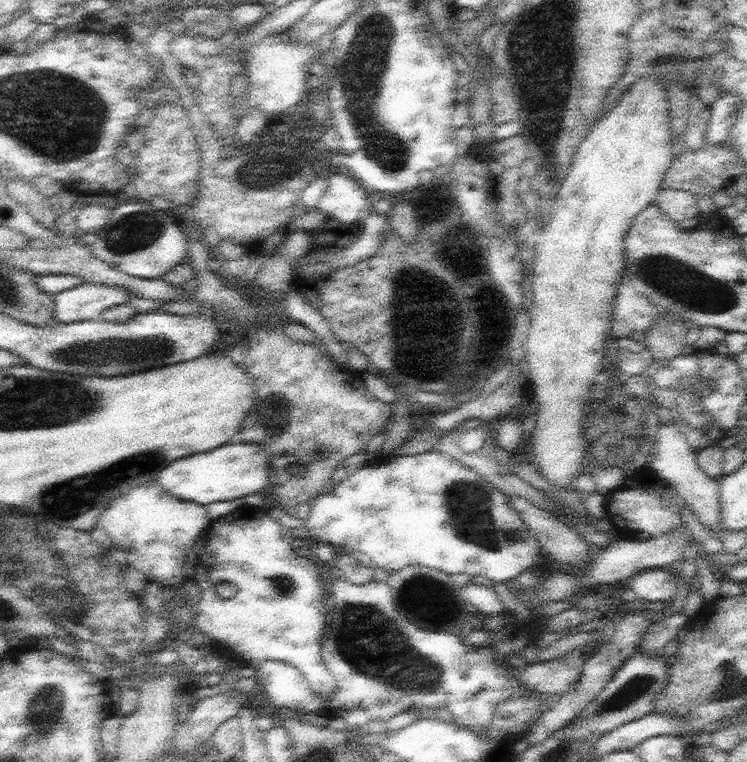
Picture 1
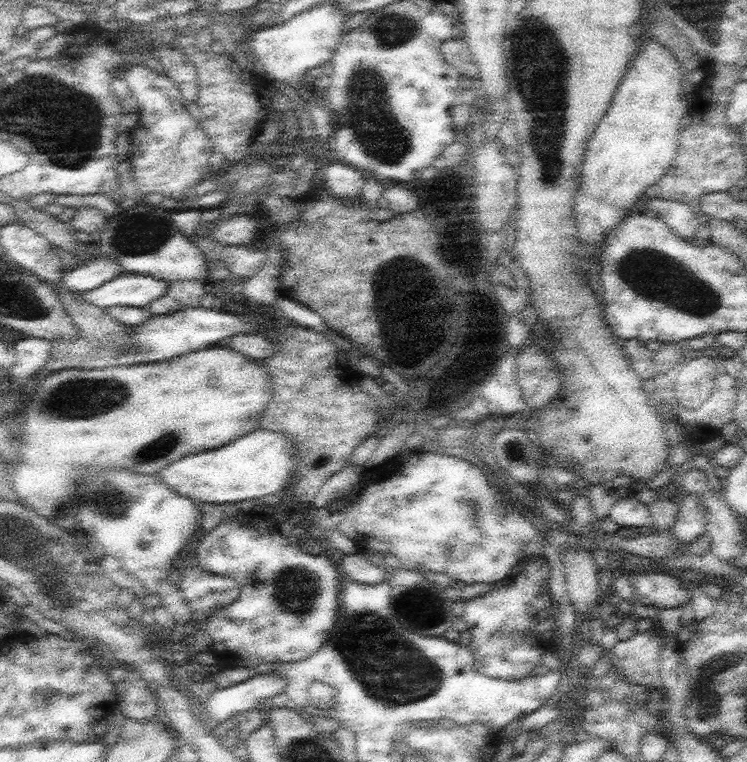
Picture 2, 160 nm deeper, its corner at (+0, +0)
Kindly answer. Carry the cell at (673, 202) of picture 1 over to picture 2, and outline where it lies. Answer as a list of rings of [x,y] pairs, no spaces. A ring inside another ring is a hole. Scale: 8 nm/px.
[[[649,199],[649,207],[655,210],[664,222],[684,240],[694,240],[701,224],[692,207],[679,200]]]

